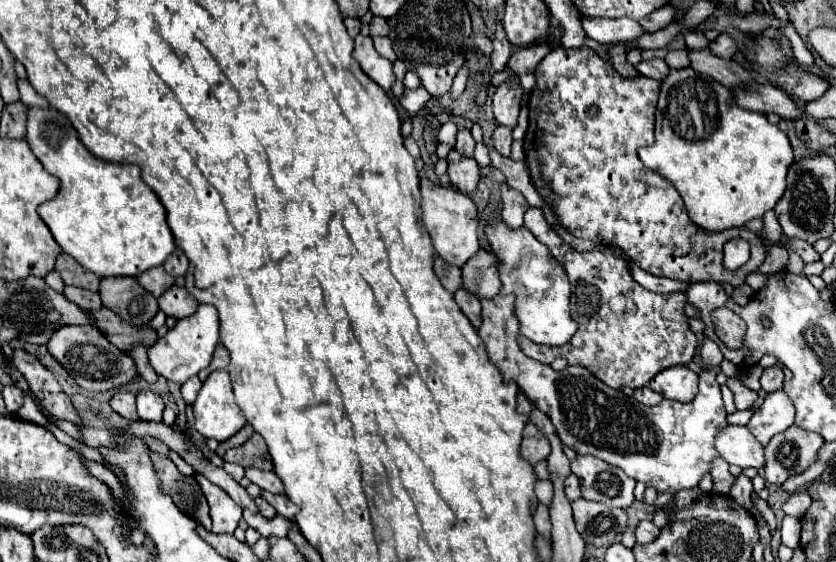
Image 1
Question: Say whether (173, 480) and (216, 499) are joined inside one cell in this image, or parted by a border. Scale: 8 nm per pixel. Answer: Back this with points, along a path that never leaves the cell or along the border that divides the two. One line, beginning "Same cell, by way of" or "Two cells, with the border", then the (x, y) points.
Two cells, with the border (194, 476), (197, 479), (199, 486), (201, 487), (201, 492), (203, 492), (207, 504), (209, 505), (209, 514), (212, 520), (211, 531)

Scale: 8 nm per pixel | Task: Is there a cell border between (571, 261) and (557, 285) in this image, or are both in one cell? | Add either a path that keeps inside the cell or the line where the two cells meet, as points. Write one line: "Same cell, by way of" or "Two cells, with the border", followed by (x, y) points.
Two cells, with the border (575, 321), (571, 318), (569, 306), (571, 287), (567, 275), (564, 273), (564, 268), (551, 256), (551, 253), (548, 253), (548, 248), (538, 240)

